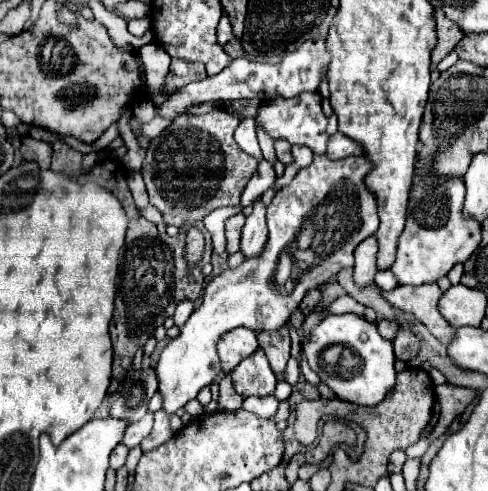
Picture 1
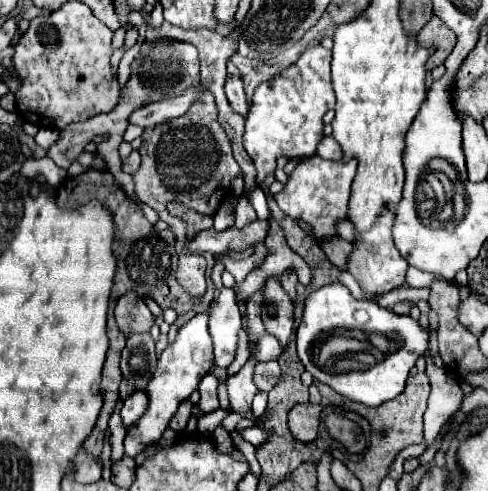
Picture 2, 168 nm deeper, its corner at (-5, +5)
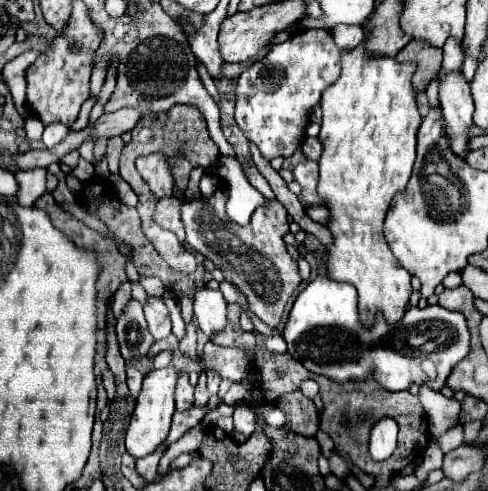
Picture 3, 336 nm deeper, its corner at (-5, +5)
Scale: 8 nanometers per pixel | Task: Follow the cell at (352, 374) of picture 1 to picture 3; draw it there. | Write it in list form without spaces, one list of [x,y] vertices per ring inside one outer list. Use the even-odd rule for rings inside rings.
[[[329,277],[313,279],[297,295],[289,321],[283,329],[283,339],[289,345],[289,355],[301,361],[315,375],[323,375],[335,383],[363,383],[371,379],[387,391],[403,391],[409,389],[411,383],[427,383],[433,389],[441,389],[451,369],[469,353],[469,329],[461,313],[447,311],[441,305],[427,305],[425,309],[409,307],[403,319],[399,319],[397,323],[387,323],[385,317],[377,313],[373,325],[365,327],[359,319],[355,287],[349,283],[333,281]]]

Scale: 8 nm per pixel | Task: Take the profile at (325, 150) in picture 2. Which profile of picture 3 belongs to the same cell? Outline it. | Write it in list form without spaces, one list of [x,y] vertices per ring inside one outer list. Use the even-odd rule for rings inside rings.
[[[307,137],[307,139],[303,141],[301,149],[303,149],[303,153],[305,153],[309,159],[313,159],[313,161],[319,161],[319,157],[321,157],[321,153],[323,153],[323,145],[321,145],[321,139],[319,139],[319,137]]]

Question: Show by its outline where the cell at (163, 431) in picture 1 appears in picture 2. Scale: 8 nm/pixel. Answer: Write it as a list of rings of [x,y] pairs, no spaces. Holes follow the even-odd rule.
[[[185,399],[185,403],[181,403],[179,409],[177,409],[177,413],[173,415],[169,427],[171,427],[175,433],[181,433],[181,431],[187,427],[187,421],[189,421],[189,417],[191,417],[191,411],[193,411],[193,403],[191,403],[189,399]]]

